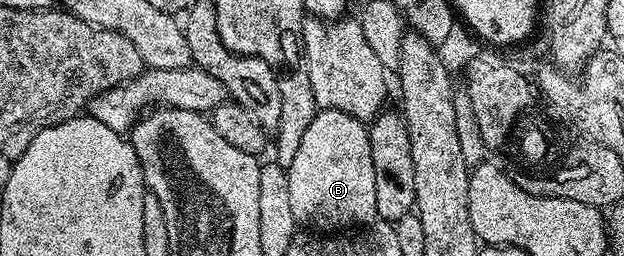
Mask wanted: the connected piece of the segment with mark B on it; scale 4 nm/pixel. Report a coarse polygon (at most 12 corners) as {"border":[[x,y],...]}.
{"border":[[320,109],[286,172],[299,224],[376,219],[369,130]]}

